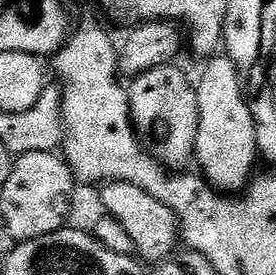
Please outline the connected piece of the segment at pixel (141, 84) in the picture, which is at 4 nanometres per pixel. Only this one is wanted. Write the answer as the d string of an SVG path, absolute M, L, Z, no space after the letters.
M165 64L129 81L130 118L147 152L167 170L182 170L195 159L198 89L178 66Z

